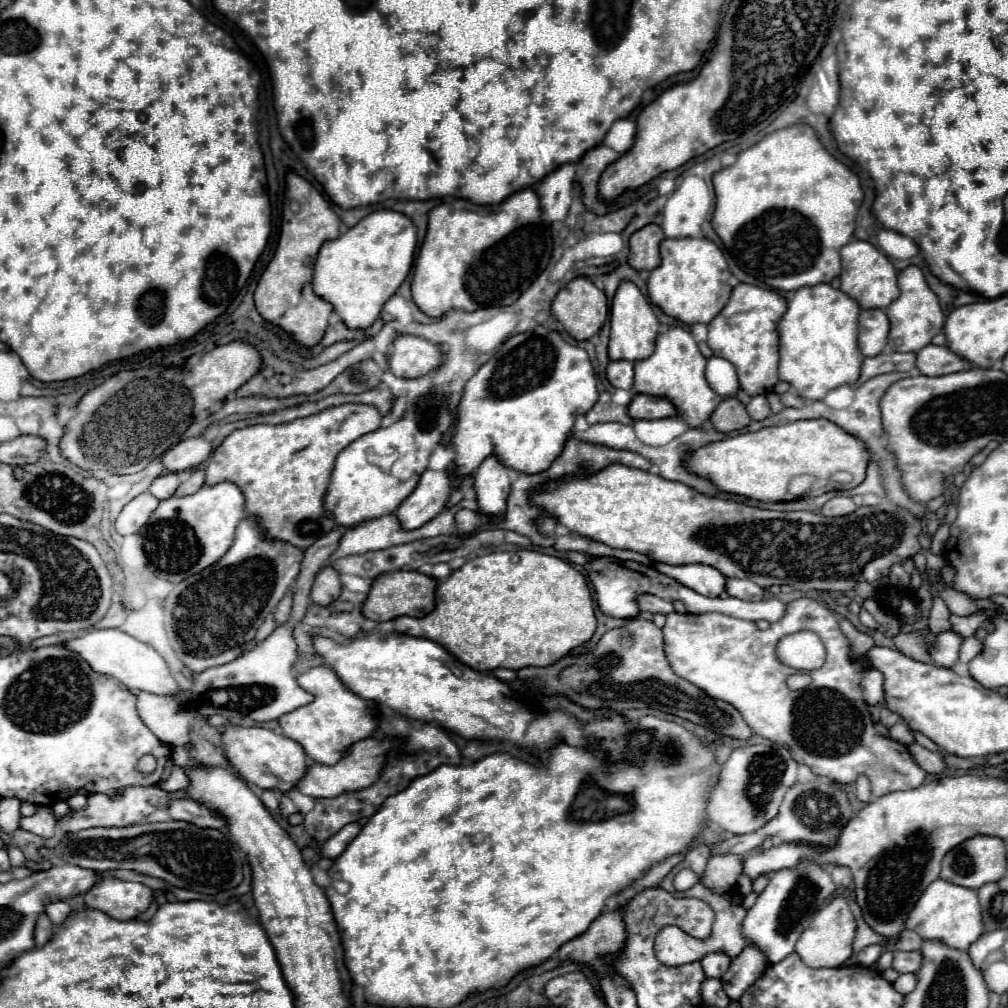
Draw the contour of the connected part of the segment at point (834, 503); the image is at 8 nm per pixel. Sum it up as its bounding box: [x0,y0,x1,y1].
[822,497,856,517]

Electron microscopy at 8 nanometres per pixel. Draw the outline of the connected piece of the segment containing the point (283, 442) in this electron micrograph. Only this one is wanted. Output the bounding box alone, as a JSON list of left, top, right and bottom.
[206,403,382,549]

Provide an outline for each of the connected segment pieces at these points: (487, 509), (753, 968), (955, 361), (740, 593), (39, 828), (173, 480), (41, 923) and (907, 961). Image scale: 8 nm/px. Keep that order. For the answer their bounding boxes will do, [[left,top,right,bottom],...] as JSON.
[[474,455,510,515],[722,945,768,1001],[916,343,972,377],[726,579,764,601],[20,807,56,837],[148,473,180,499],[34,917,54,947],[892,951,922,973]]

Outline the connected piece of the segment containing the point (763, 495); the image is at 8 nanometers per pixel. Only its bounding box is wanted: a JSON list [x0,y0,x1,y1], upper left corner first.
[682,419,870,503]

